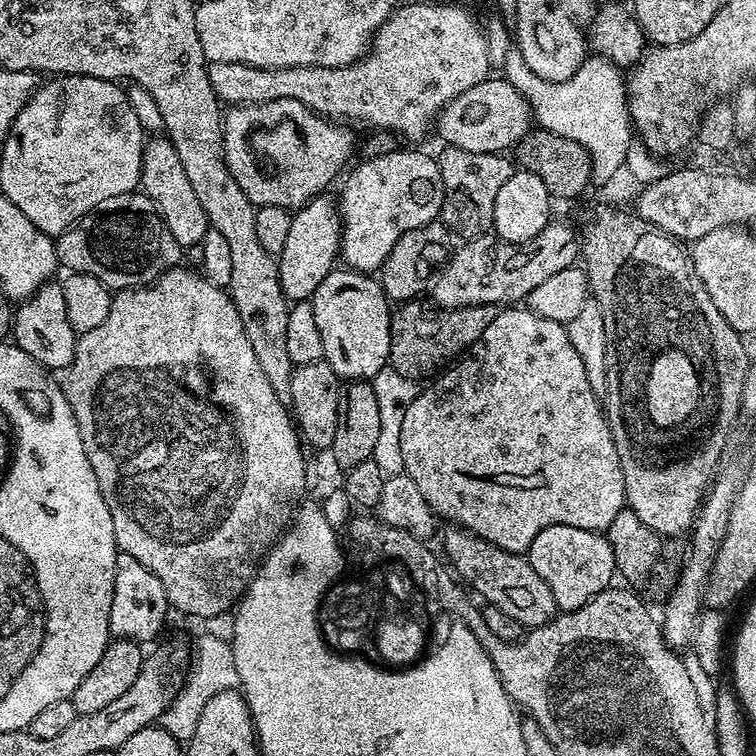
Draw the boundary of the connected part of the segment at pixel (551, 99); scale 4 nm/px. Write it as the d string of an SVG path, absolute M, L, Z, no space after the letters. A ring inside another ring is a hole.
M509 51L504 60L503 79L523 94L532 107L535 123L543 131L578 142L592 158L592 178L602 185L627 162L632 142L633 123L626 101L626 84L621 73L607 60L585 59L584 65L568 80L545 80L522 58L518 51ZM620 75L620 76L619 76Z

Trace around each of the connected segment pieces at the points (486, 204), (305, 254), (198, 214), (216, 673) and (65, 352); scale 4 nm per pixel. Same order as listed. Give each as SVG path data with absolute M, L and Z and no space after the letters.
M451 146L443 150L445 152L438 156L444 191L440 207L442 222L449 233L456 235L457 232L461 241L475 240L492 227L494 198L498 198L498 190L502 190L502 185L512 177L513 161L499 152L474 154L470 150L458 150Z
M327 195L315 196L309 204L292 212L290 231L286 246L282 246L278 257L280 288L289 301L308 300L318 290L322 278L333 271L340 250L340 222L338 208L328 201Z
M152 134L144 141L144 153L141 156L139 187L144 195L152 200L152 205L162 218L166 230L174 238L181 249L195 249L203 240L210 227L206 218L206 210L202 210L202 202L198 202L198 194L194 194L194 186L190 186L190 178L186 178L186 170L182 167L182 158L178 158L178 150L162 134Z
M214 634L202 635L194 644L189 659L189 667L184 677L184 684L172 700L171 706L166 709L160 719L160 726L175 740L186 742L194 734L198 724L198 717L202 714L202 707L215 694L222 690L238 690L240 679L234 665L234 656L231 643Z
M62 283L43 284L31 298L23 301L15 309L10 336L17 348L21 348L35 364L39 364L45 370L66 370L71 366L76 353L78 334L74 326L70 326L70 318L66 314L66 298L62 295Z

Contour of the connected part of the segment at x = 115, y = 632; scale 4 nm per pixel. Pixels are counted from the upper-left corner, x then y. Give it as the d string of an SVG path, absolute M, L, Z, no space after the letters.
M117 551L116 565L114 566L114 582L112 583L112 601L110 602L110 626L109 633L113 637L122 640L132 640L133 643L141 646L147 645L147 640L152 640L164 628L164 615L170 612L170 605L166 594L162 590L162 582L138 562L138 558L130 558L130 554Z

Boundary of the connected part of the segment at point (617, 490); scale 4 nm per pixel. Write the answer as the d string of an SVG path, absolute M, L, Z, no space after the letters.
M524 306L505 307L497 311L494 322L490 322L490 326L482 330L482 338L478 338L478 342L474 342L472 347L459 357L458 362L445 367L436 378L429 388L421 387L414 402L410 402L406 419L402 421L400 445L404 463L403 475L414 478L418 490L422 490L422 498L426 498L426 502L441 521L448 520L444 522L451 522L455 527L490 542L496 548L524 554L534 542L534 538L542 534L542 530L555 524L578 526L582 530L603 533L626 506L622 466L601 397L597 396L590 386L590 378L586 378L586 366L582 366L582 358L578 350L574 350L565 325L559 324L551 316L529 312Z

